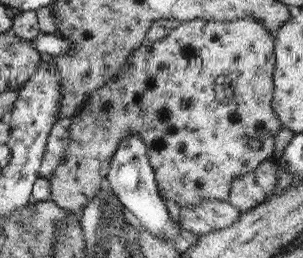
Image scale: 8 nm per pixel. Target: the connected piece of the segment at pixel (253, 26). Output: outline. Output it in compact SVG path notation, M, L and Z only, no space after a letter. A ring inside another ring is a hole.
M255 18L231 22L193 19L179 22L160 40L144 40L131 51L119 71L103 86L91 91L77 111L63 121L69 141L59 165L49 177L49 199L69 212L81 212L104 185L111 157L121 140L135 134L147 148L161 199L171 199L179 208L197 205L205 199L226 201L233 180L272 158L273 138L283 127L270 105L273 44L274 34L267 32ZM248 138L257 138L260 144L257 150L251 150Z

